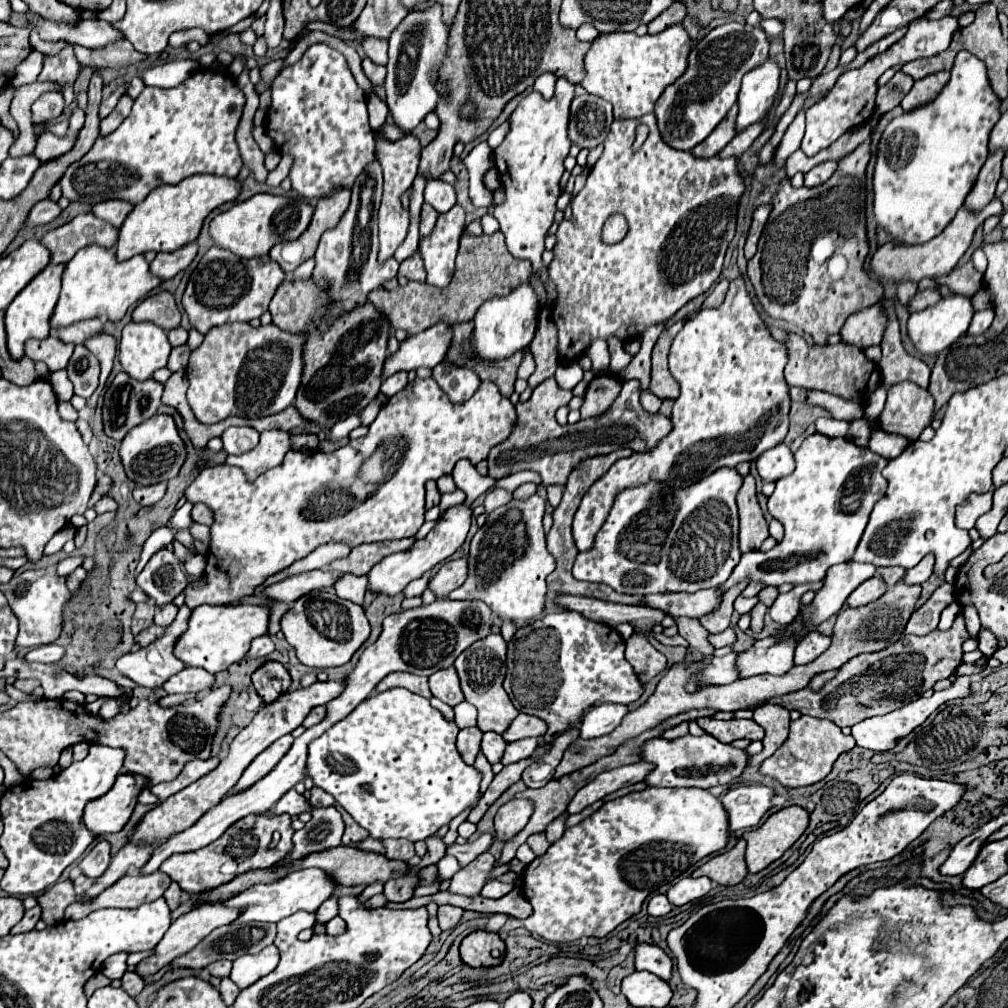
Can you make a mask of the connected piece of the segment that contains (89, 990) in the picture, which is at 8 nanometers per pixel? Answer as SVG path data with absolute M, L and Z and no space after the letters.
M97 972L95 976L91 976L91 978L87 980L87 984L85 984L85 994L87 994L87 996L91 996L97 988L107 986L107 984L111 984L111 980L109 980L107 976L103 976L101 972Z

